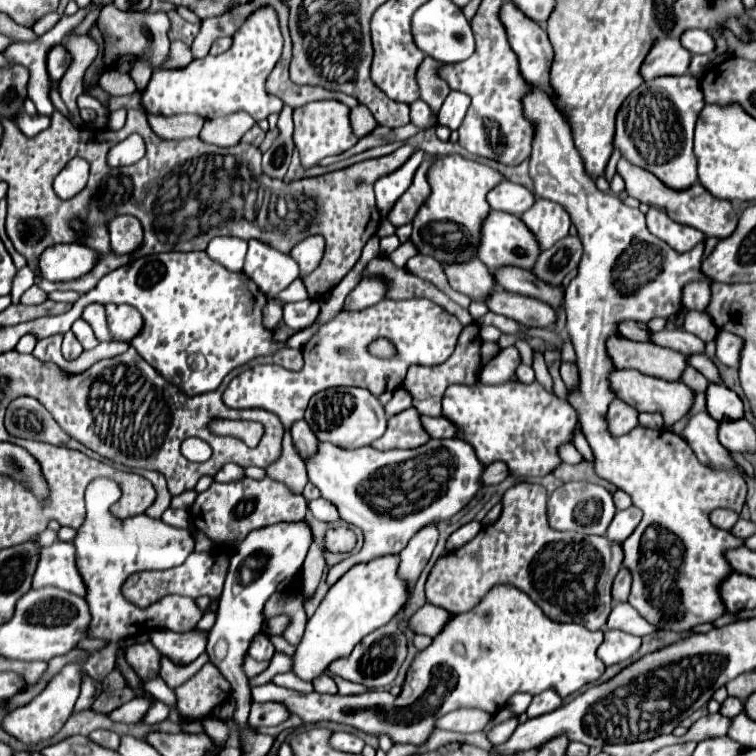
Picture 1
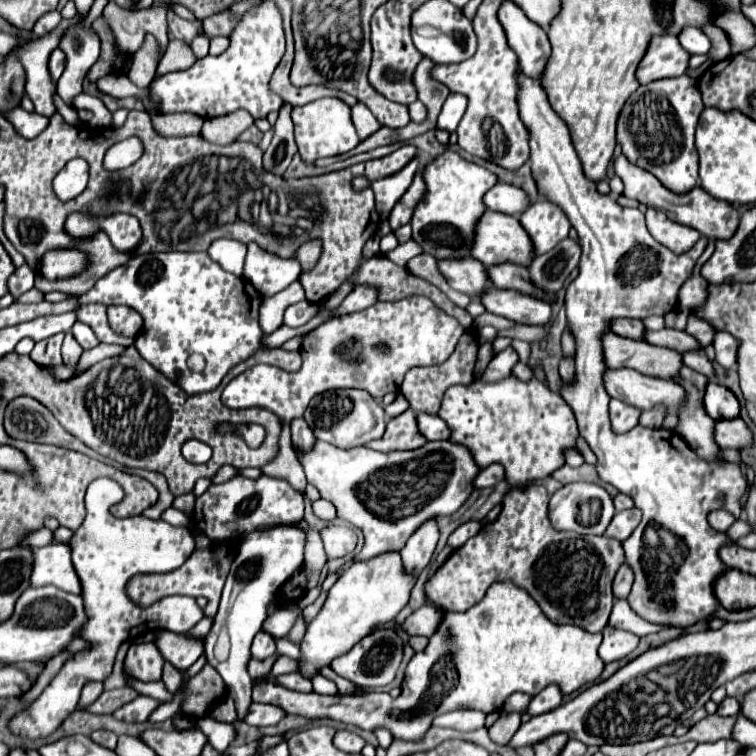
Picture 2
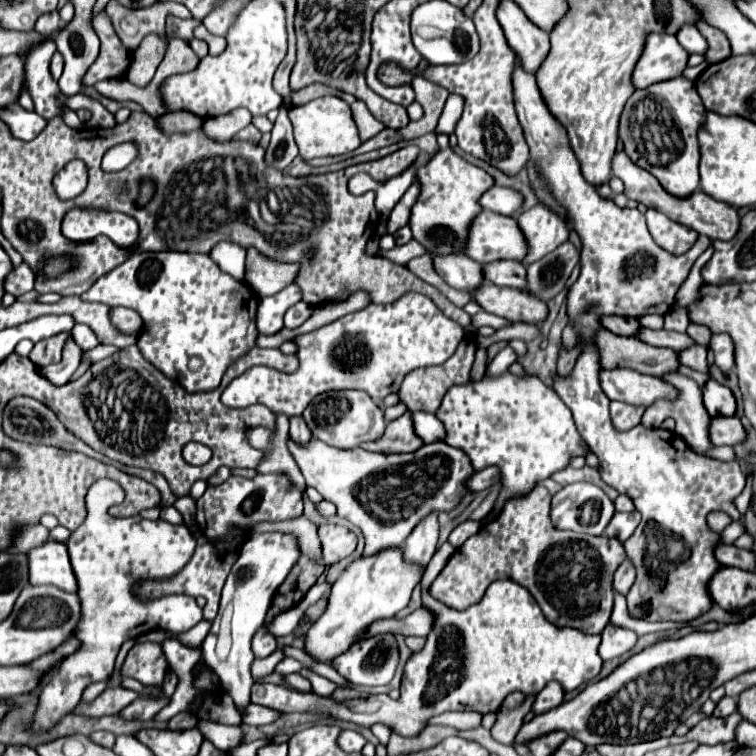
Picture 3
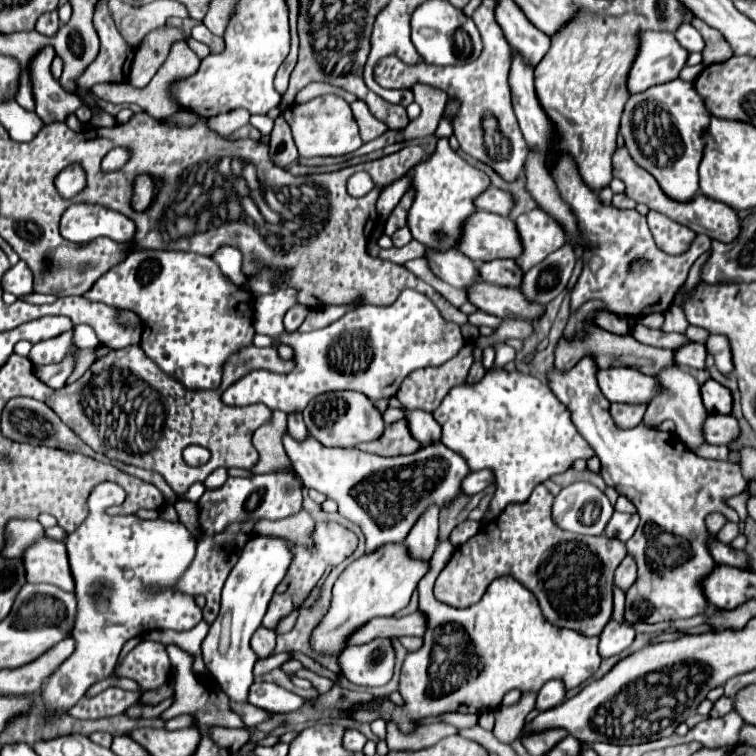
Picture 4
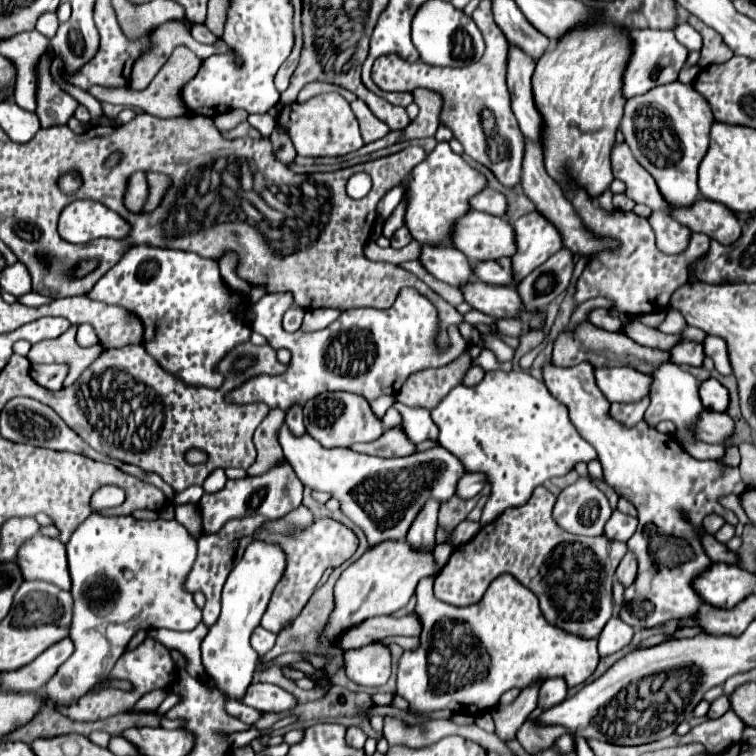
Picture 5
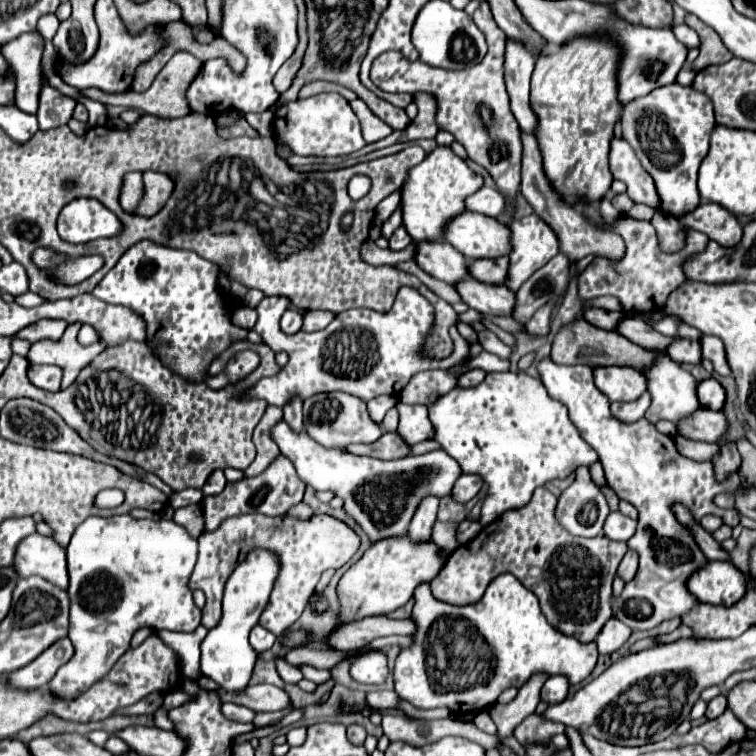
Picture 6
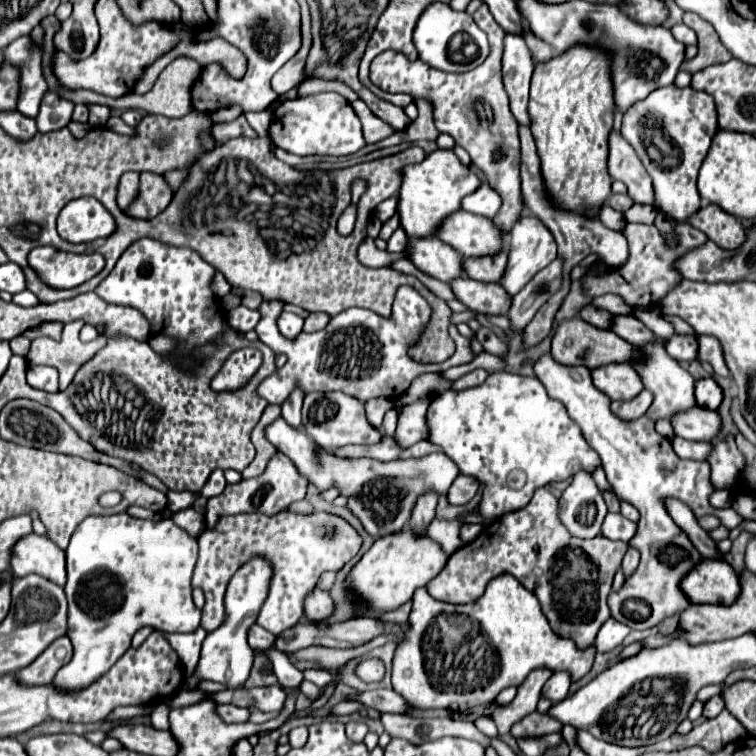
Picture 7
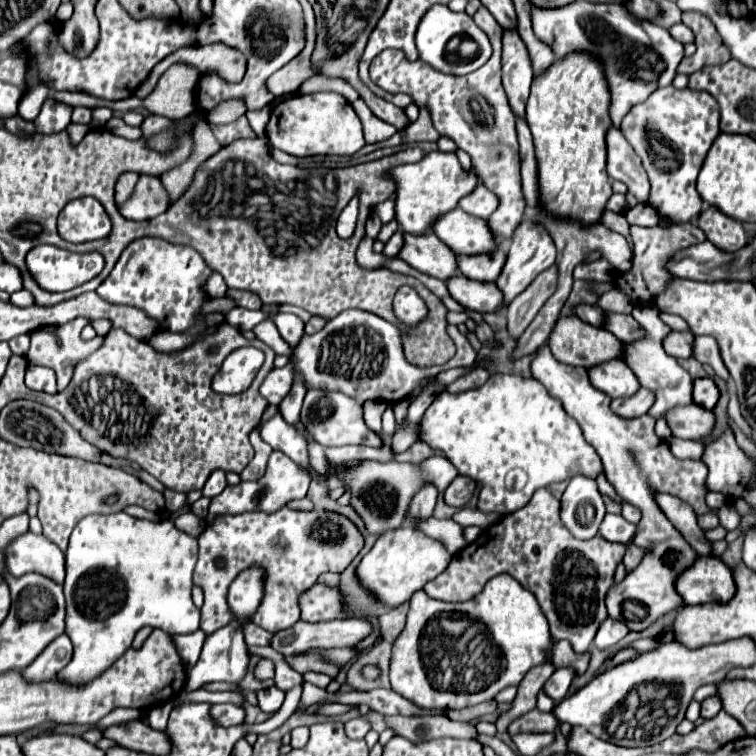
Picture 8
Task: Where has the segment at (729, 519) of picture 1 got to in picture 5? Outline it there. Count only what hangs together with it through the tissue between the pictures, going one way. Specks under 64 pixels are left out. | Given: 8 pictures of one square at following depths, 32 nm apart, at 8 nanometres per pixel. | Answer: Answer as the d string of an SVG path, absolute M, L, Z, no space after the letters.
M710 514L710 516L706 516L704 518L704 530L708 532L708 534L716 534L722 526L724 526L724 518L722 516L718 516L718 514Z

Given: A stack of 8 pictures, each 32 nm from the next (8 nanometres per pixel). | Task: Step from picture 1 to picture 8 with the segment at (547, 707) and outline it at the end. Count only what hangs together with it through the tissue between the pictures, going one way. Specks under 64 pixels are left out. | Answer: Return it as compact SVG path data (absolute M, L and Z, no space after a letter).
M560 668L560 670L556 670L556 672L548 678L548 682L546 682L546 686L544 686L544 694L550 696L554 702L564 700L564 698L566 698L566 692L568 692L568 688L570 688L572 678L574 678L574 670L572 670L572 668Z

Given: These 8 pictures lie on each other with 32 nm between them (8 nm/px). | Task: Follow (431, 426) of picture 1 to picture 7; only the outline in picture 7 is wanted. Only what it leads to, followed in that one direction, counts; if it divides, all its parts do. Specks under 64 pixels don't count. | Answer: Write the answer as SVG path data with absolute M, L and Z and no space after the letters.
M414 402L412 406L402 406L398 428L396 428L396 442L402 448L410 448L412 444L426 438L426 410L430 402Z

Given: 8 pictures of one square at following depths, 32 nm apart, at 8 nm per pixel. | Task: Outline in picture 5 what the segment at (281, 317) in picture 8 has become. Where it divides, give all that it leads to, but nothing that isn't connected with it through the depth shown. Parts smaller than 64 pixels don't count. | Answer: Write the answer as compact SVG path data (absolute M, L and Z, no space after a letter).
M292 306L292 308L284 314L284 322L282 322L284 330L286 330L286 332L296 332L296 330L302 326L304 314L306 314L306 312L304 312L300 306Z

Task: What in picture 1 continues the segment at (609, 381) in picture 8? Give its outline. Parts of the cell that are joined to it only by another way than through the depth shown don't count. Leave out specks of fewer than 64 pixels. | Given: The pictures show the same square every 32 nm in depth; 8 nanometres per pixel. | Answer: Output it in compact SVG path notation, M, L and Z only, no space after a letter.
M616 370L610 376L610 384L612 390L616 392L618 398L622 398L626 404L634 406L638 412L658 412L664 418L664 424L670 426L676 420L680 420L682 416L686 416L686 412L692 408L692 400L694 400L694 390L682 382L666 382L662 378L654 378L654 376L646 376L638 370Z

